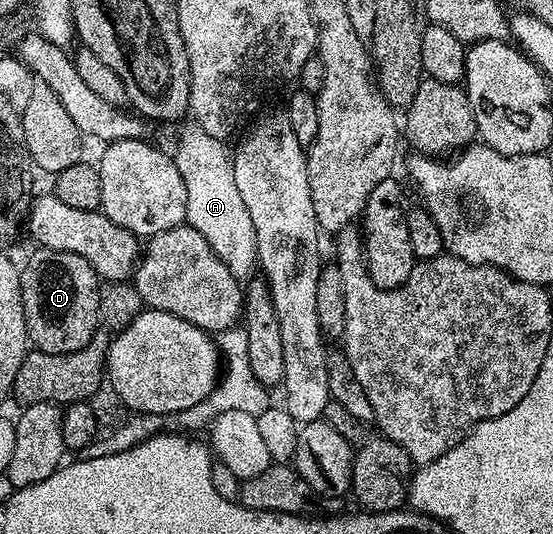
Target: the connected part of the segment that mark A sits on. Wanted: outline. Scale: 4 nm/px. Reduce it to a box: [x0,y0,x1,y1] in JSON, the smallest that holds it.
[172,124,258,280]

